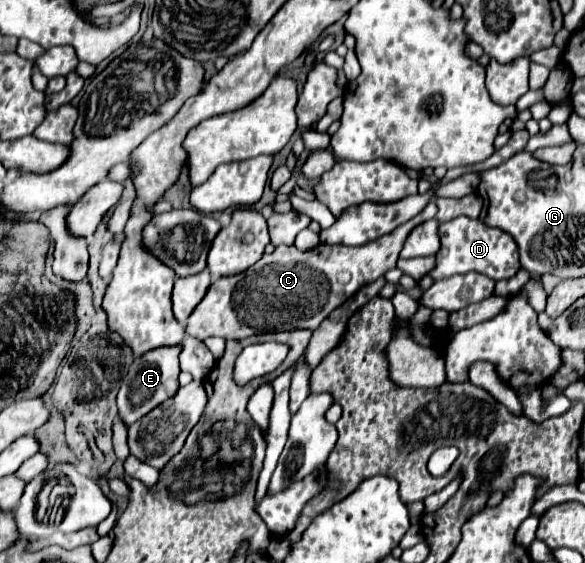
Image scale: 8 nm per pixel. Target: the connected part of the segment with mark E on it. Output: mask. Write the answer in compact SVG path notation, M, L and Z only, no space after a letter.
M184 343L162 347L162 349L152 349L150 353L144 353L142 357L136 357L134 363L130 365L126 377L122 379L122 387L118 391L118 415L126 425L132 425L140 417L144 417L150 409L160 405L162 401L174 397L178 391L178 355L182 351Z

